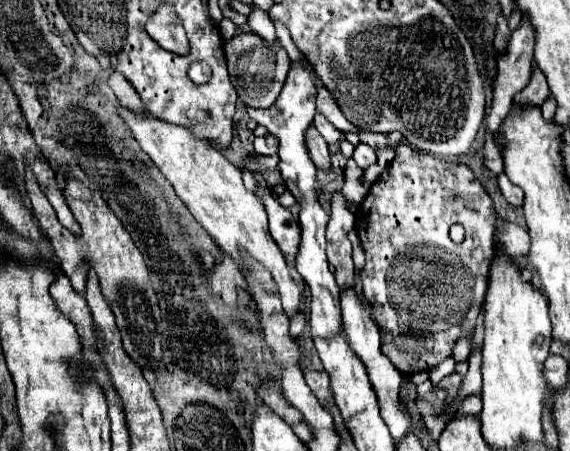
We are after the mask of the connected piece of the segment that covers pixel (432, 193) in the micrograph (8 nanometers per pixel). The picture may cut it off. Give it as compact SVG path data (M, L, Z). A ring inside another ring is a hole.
M399 144L397 148L397 154L393 158L393 162L385 168L385 172L381 174L381 178L371 186L367 198L359 204L357 212L355 212L355 218L357 218L357 234L361 238L361 246L365 250L365 266L361 270L361 284L363 284L363 296L367 300L367 304L371 306L371 312L375 316L375 322L379 324L381 328L381 336L383 336L383 354L399 368L399 372L403 372L405 376L407 374L417 374L421 370L429 372L431 368L435 368L437 364L441 364L447 356L451 356L453 352L453 346L459 338L463 336L469 336L471 330L475 328L475 318L481 310L481 300L485 300L485 292L487 292L487 274L489 274L489 262L491 258L495 256L495 210L493 210L493 202L491 198L487 196L485 188L481 186L481 182L473 176L473 172L465 166L465 164L457 164L457 162L445 162L441 158L435 158L431 154L425 154L425 152L417 152L413 150L411 146L405 146L405 144ZM459 222L463 228L465 228L465 240L461 244L455 244L449 236L449 226Z

